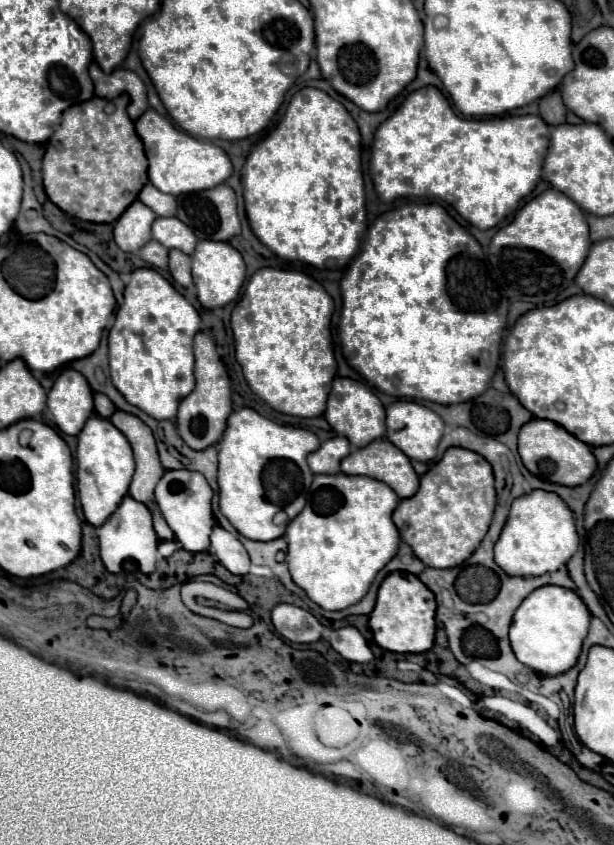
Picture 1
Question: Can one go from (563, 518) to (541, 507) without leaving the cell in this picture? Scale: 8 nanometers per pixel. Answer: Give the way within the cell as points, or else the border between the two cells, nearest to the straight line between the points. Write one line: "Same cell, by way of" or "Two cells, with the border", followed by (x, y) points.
Same cell, by way of (553, 506)

